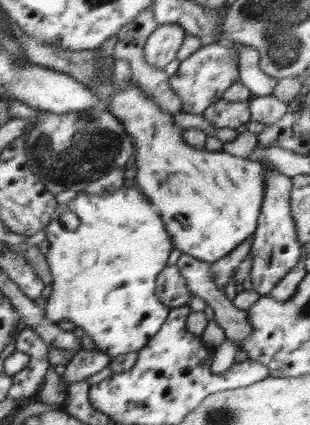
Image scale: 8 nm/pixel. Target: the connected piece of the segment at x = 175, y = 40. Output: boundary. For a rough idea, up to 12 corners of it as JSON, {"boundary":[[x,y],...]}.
{"boundary":[[159,24],[144,46],[148,65],[176,58],[187,30]]}

